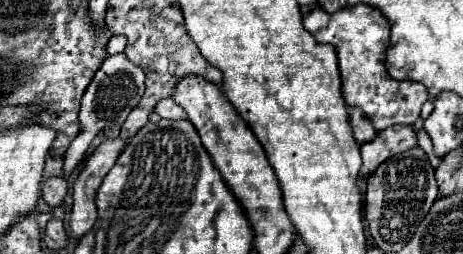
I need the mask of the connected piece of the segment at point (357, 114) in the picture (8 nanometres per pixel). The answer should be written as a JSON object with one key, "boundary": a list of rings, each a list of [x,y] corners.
{"boundary":[[[347,108],[347,116],[349,116],[349,124],[353,130],[353,138],[361,144],[361,142],[369,142],[373,140],[373,136],[377,134],[373,124],[367,120],[365,112],[359,108]]]}

